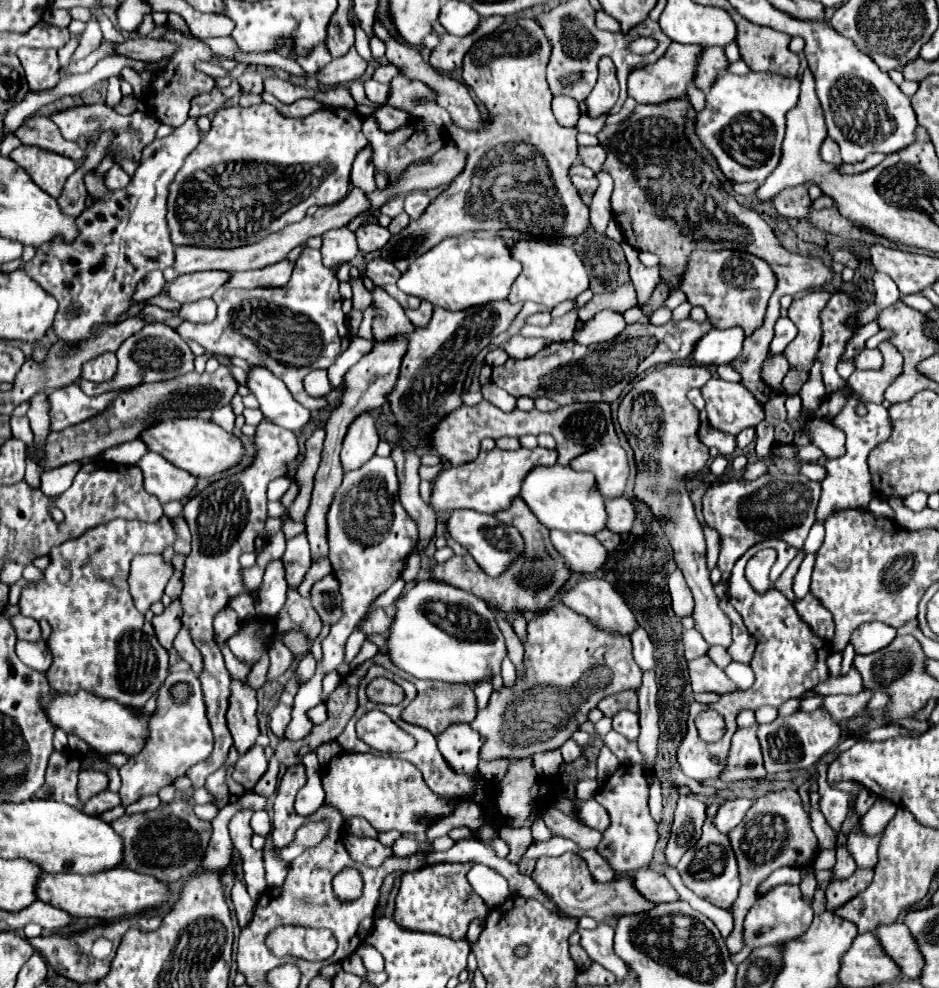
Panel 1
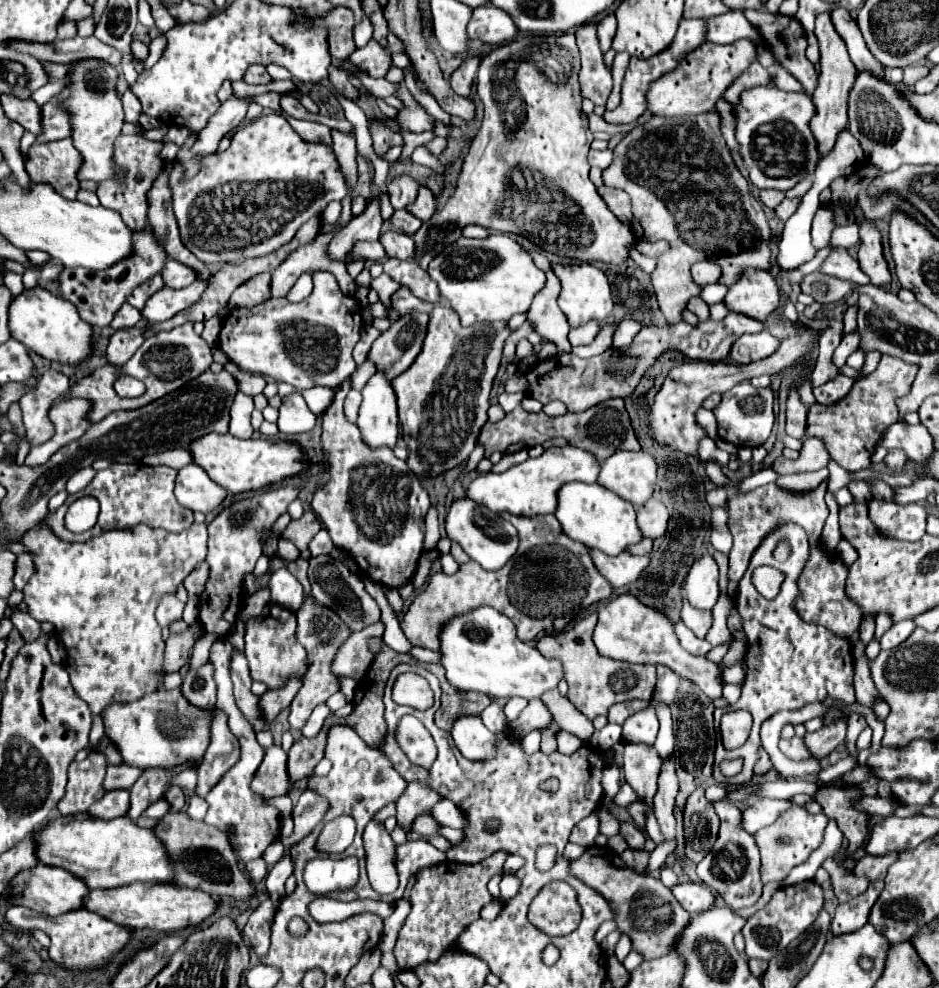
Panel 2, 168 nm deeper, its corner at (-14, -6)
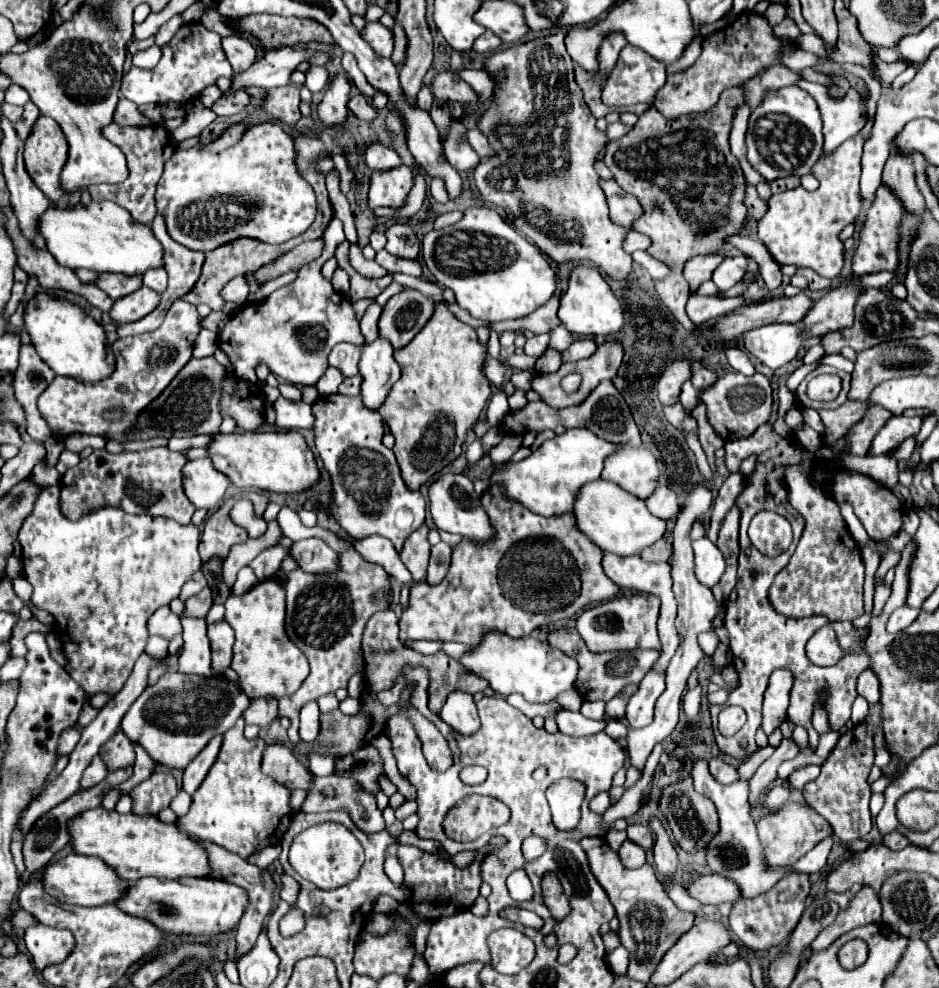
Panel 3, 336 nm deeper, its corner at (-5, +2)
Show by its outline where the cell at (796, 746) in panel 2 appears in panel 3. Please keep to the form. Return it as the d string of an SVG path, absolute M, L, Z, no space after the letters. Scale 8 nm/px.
M767 745L767 747L763 747L763 749L759 749L753 757L749 757L747 761L743 761L743 765L739 767L739 771L741 771L741 779L749 779L753 773L755 773L755 769L771 755L775 751L775 747L771 747L771 745Z

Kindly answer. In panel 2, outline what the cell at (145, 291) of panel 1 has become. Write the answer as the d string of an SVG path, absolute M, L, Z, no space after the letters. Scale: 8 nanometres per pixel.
M154 275L152 279L148 279L146 283L142 283L142 285L138 285L132 293L130 293L130 299L128 299L128 303L132 305L132 307L136 307L138 311L142 311L144 309L144 303L146 303L146 299L150 297L150 295L154 295L160 287L164 287L164 283L162 283L162 277L160 275Z

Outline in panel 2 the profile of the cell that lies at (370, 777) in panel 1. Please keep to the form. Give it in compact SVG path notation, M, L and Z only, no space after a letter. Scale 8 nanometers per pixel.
M410 783L402 797L396 801L396 820L406 832L410 832L413 821L420 815L426 813L440 795L436 795L432 789L426 789L420 783Z

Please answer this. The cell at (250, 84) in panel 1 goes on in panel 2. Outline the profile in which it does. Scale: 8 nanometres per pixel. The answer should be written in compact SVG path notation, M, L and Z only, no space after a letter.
M250 65L248 69L246 69L246 75L242 77L246 83L250 83L250 85L266 85L266 83L270 83L272 81L272 77L268 75L268 71L266 71L266 67L264 65Z

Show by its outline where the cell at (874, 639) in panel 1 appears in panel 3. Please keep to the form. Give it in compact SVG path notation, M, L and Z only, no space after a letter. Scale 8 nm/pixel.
M899 607L891 613L889 621L887 621L887 631L889 633L899 633L901 629L909 627L919 615L919 609L911 609L911 607Z

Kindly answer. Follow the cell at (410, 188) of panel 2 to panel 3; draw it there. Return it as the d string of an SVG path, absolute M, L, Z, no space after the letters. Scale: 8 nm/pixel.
M385 145L369 147L365 153L365 161L371 171L391 171L401 165L401 157L395 151L387 149Z

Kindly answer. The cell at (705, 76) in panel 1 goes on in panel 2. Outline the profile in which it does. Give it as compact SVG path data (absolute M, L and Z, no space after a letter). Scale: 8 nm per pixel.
M758 61L750 65L748 71L744 71L724 93L724 99L730 103L738 103L740 93L750 89L750 87L758 87L758 85L772 85L772 75L768 73L768 69L764 69Z

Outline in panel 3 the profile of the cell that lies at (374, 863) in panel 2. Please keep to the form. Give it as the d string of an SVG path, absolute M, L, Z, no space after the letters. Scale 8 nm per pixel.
M327 775L327 777L313 777L307 789L307 799L301 805L303 813L321 813L321 811L335 811L345 807L353 819L353 823L363 831L363 833L375 833L375 831L383 831L385 829L385 821L381 817L381 811L377 809L375 797L373 795L365 795L365 791L357 791L357 787L353 787L353 779L351 777L335 777L335 775Z

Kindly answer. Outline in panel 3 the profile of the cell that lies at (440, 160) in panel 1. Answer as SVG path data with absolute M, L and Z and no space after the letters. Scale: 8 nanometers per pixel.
M317 239L317 241L305 241L301 245L297 245L295 249L291 249L289 253L285 253L283 257L275 259L273 263L269 263L267 267L261 267L261 271L257 271L253 277L259 281L259 283L265 283L269 279L275 279L279 277L281 273L287 273L287 271L299 271L299 267L303 267L305 263L311 263L315 261L323 251L323 239Z

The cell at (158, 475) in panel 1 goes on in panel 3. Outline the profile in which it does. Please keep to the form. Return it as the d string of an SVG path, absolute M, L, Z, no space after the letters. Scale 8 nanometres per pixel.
M195 459L183 467L183 491L197 509L213 509L225 495L229 479L213 469L209 459Z

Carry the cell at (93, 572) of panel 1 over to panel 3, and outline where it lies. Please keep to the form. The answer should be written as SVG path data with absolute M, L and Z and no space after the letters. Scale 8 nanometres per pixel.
M59 485L41 491L33 513L19 529L23 575L33 585L33 605L53 615L53 633L63 643L67 671L89 697L97 693L115 695L121 691L135 661L145 651L149 615L179 597L183 583L191 579L191 573L201 569L197 553L199 535L195 525L179 525L165 517L129 515L113 507L97 509L73 523L59 511Z

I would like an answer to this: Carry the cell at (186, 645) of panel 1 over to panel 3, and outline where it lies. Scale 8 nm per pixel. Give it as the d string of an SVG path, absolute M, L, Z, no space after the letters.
M239 719L223 737L223 747L209 775L193 795L193 805L185 817L179 819L179 827L191 835L207 839L225 847L231 853L249 857L263 847L281 841L281 835L289 827L289 789L261 773L263 739L245 739L245 721Z

